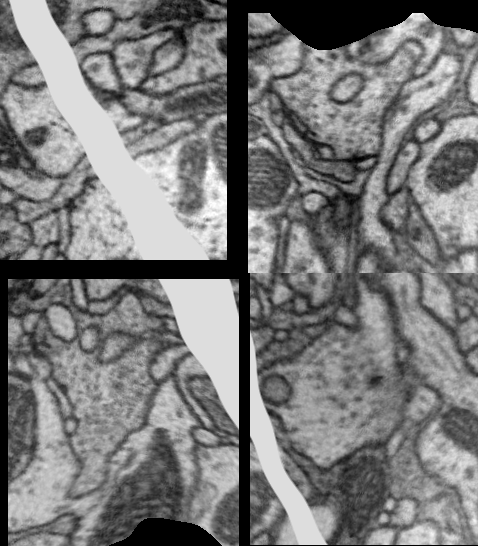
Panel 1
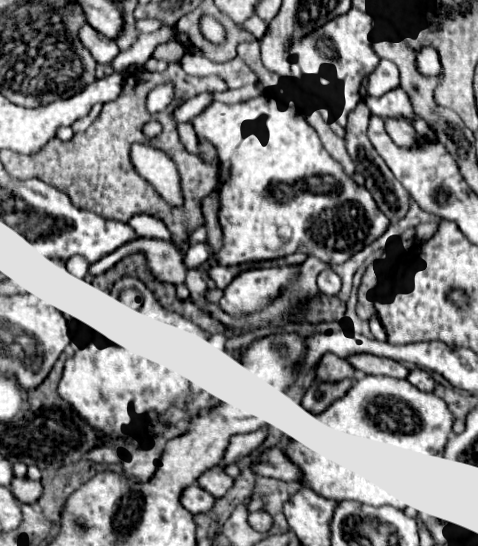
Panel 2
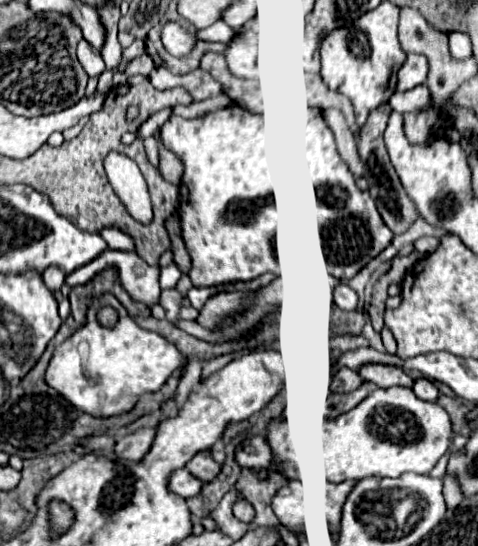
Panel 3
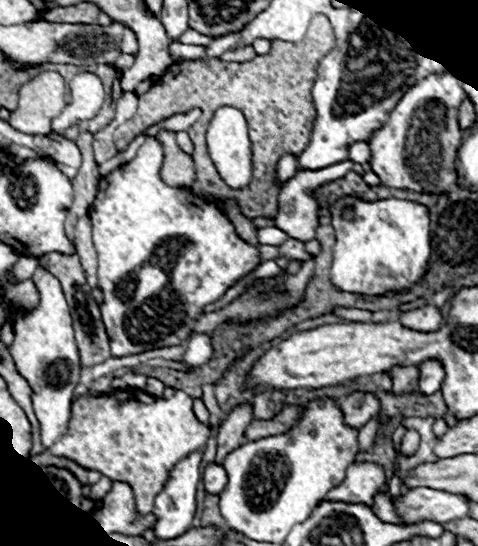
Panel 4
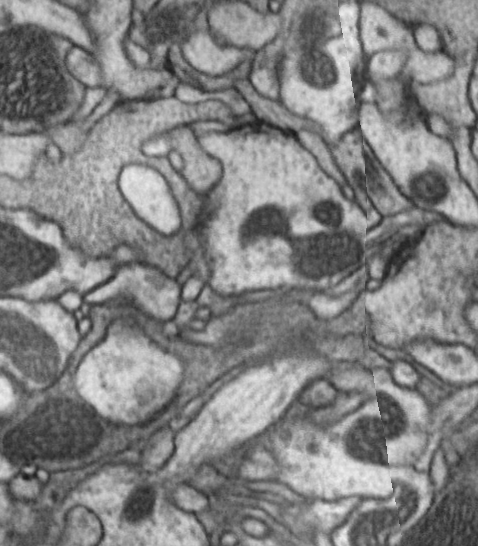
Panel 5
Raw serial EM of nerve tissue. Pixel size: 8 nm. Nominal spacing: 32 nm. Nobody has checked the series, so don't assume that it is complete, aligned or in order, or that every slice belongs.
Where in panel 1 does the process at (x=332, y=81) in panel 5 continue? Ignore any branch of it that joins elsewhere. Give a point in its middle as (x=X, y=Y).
(x=55, y=136)

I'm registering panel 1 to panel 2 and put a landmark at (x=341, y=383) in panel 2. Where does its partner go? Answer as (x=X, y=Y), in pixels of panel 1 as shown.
(x=407, y=208)

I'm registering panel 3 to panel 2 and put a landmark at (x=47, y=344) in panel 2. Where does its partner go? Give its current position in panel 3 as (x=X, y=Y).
(x=36, y=331)

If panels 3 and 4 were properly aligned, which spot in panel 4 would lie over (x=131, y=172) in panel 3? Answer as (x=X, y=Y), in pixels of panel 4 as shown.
(x=218, y=142)

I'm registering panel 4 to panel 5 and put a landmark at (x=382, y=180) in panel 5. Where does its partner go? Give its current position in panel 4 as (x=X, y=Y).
(x=83, y=331)

